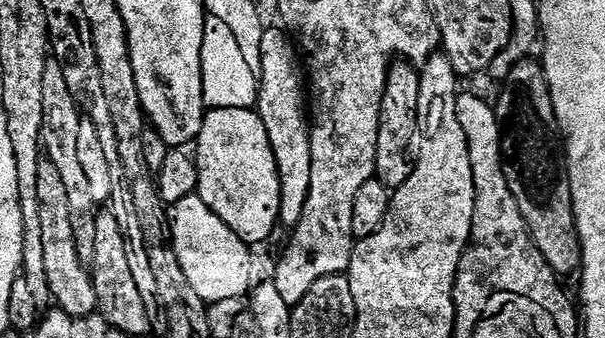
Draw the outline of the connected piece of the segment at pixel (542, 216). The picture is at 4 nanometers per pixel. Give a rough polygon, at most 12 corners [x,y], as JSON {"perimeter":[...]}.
{"perimeter":[[512,67],[496,100],[512,195],[544,259],[582,244],[546,72]]}

